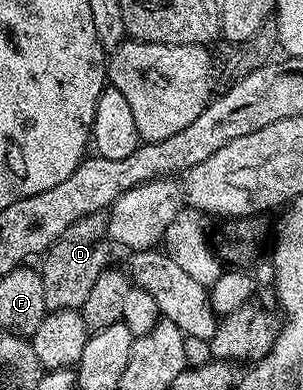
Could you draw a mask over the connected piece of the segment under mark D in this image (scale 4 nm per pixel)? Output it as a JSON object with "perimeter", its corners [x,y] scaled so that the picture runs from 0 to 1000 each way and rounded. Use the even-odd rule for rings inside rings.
{"perimeter":[[[333,541],[264,556],[149,646],[132,703],[145,721],[145,772],[165,792],[264,792],[290,772],[290,751],[317,710],[347,695],[363,664],[363,564]]]}

